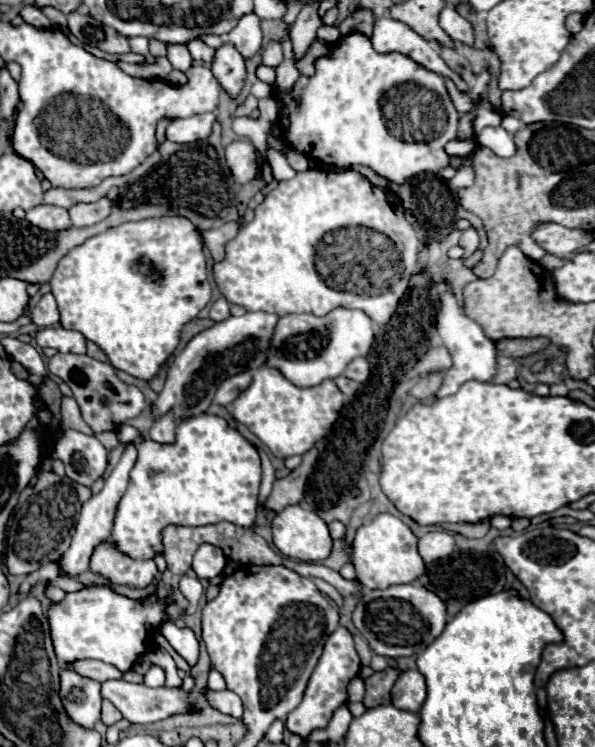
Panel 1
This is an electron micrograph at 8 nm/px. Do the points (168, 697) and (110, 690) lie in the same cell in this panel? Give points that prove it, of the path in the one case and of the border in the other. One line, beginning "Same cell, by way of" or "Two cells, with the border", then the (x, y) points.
Same cell, by way of (139, 699)

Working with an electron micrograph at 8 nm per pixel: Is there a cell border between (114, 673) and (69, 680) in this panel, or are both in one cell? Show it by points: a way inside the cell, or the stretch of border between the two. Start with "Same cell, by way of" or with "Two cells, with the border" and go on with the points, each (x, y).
Two cells, with the border (66, 667), (67, 669), (75, 670), (76, 672), (78, 672), (78, 674), (81, 674), (82, 676), (93, 678), (94, 680), (97, 680), (101, 683)

